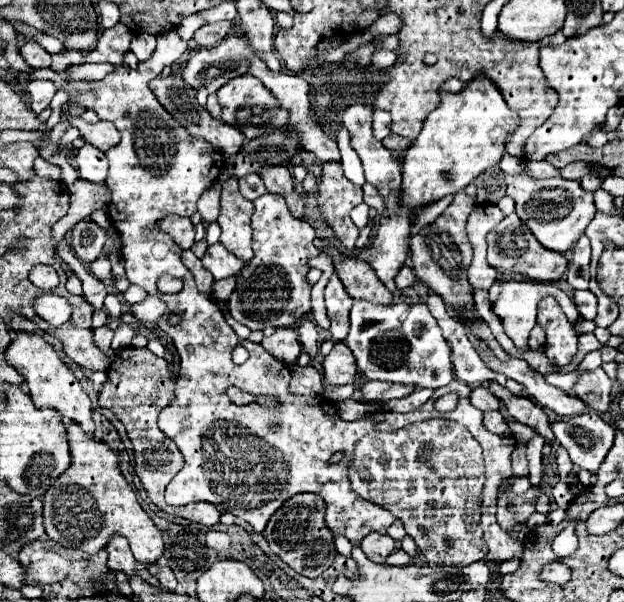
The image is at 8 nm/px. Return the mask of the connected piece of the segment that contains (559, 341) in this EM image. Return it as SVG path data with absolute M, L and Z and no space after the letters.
M548 295L538 303L538 323L546 331L544 353L556 367L566 367L578 353L578 333L566 319L558 301Z

